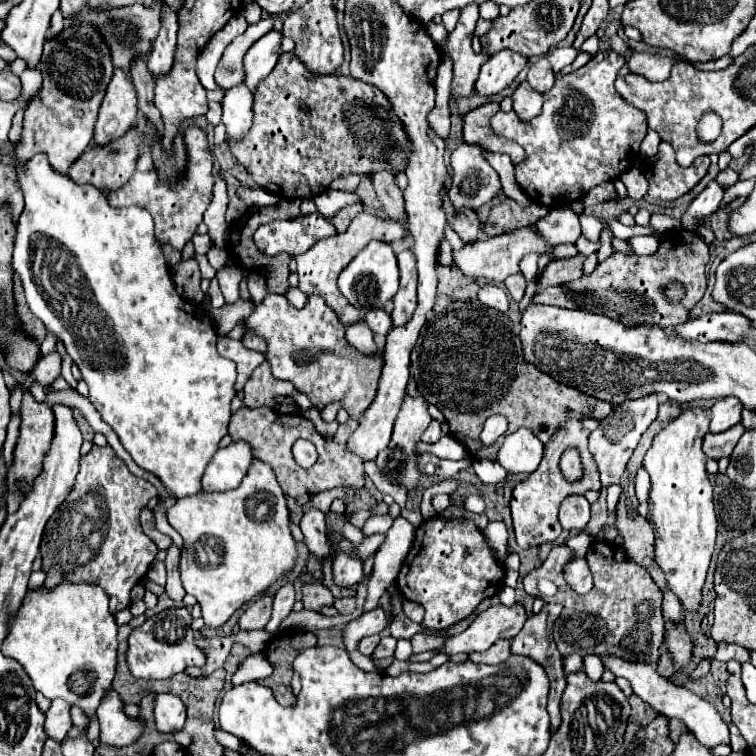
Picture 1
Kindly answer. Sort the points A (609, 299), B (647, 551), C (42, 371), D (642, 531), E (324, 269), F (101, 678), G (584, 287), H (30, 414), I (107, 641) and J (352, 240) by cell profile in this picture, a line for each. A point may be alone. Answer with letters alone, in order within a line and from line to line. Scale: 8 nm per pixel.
A G
B D
C
E J
F I
H

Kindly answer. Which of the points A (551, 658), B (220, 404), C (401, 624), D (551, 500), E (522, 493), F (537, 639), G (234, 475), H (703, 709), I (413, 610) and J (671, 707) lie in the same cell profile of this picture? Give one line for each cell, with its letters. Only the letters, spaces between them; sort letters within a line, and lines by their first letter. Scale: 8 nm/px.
A F
B
C
D E
G
H J
I

